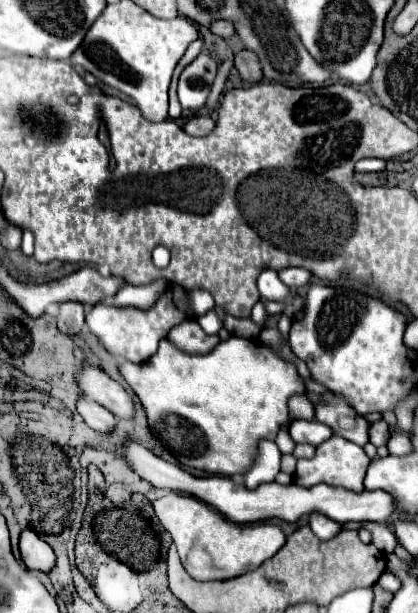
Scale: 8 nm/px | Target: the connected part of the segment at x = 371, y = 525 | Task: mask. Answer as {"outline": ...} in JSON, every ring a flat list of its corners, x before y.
{"outline":[[363,522,363,528,371,532,372,543,378,547,380,551,384,551,384,553,394,553,396,539,394,539,394,533,390,531,387,525,376,522]]}

